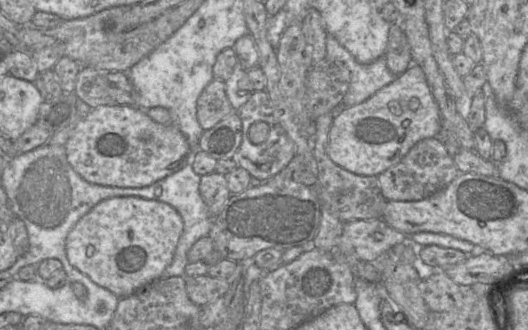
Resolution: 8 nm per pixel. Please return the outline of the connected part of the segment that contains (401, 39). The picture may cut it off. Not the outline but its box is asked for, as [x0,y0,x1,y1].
[384,24,415,75]

